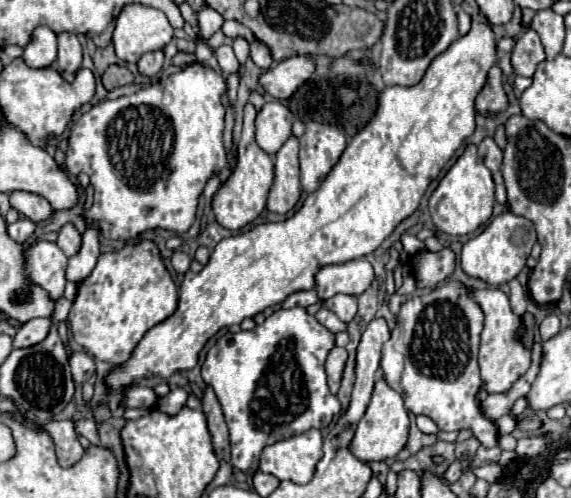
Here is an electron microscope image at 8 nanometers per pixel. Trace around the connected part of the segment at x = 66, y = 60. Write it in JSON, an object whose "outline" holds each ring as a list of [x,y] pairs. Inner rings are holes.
{"outline":[[[63,32],[57,36],[57,40],[59,40],[59,56],[57,56],[59,68],[75,74],[81,66],[81,58],[83,58],[83,50],[81,50],[77,36],[71,32]]]}

